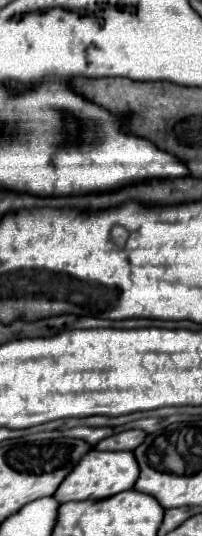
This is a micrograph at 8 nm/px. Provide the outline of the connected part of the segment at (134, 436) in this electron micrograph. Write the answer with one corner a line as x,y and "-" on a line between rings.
124,430
116,436
102,440
96,446
96,450
134,450
142,442
144,436
146,436
144,430

